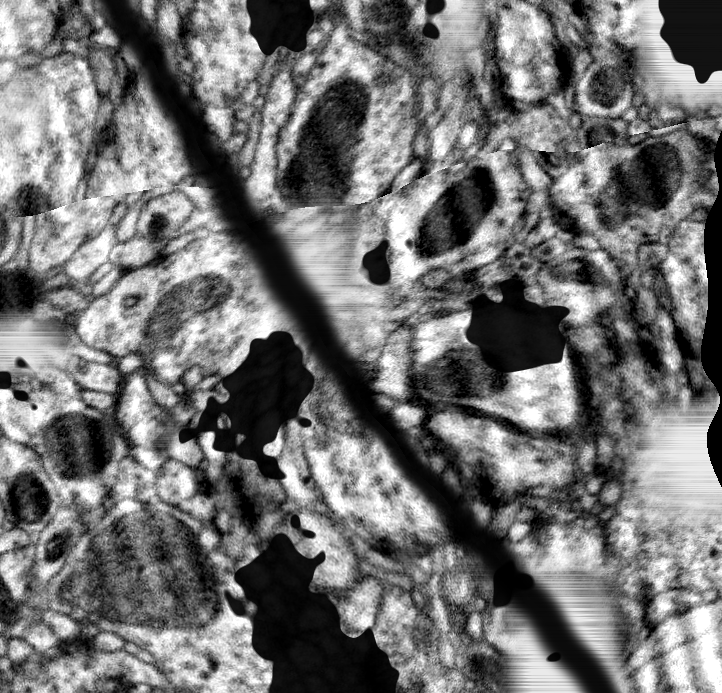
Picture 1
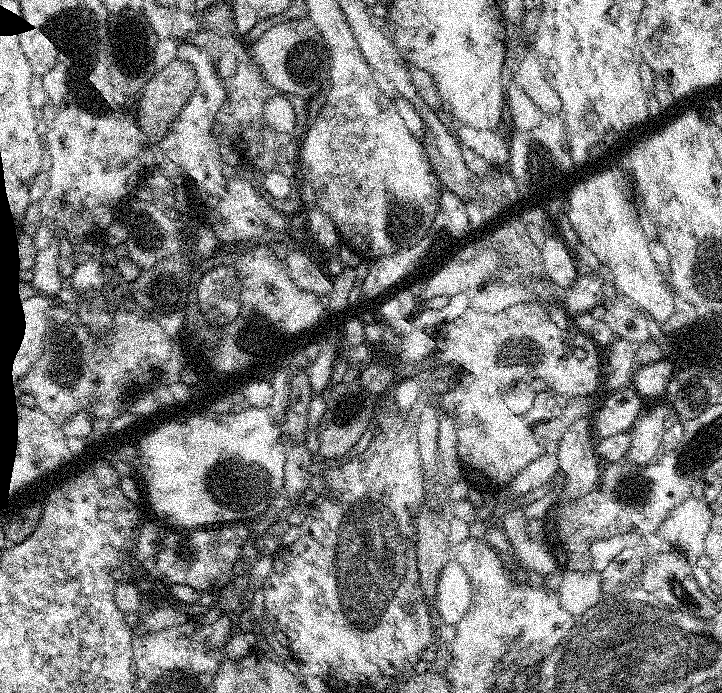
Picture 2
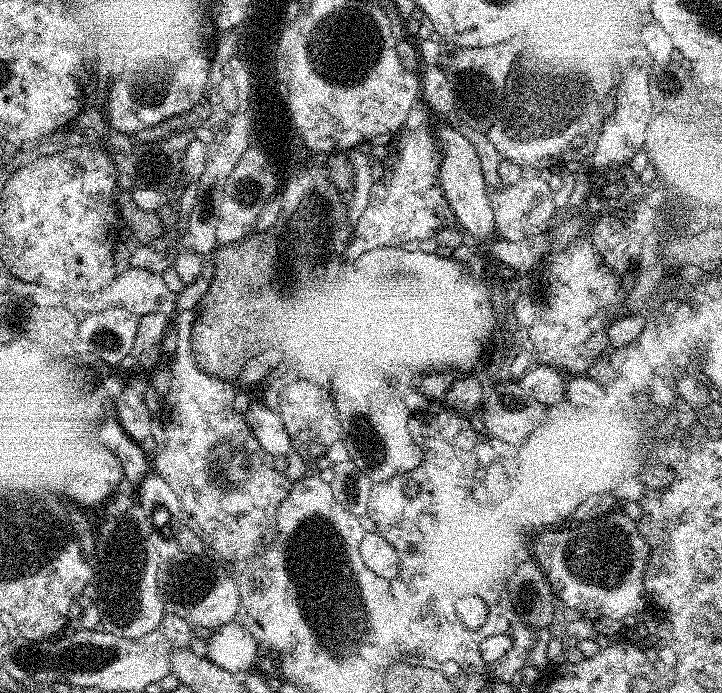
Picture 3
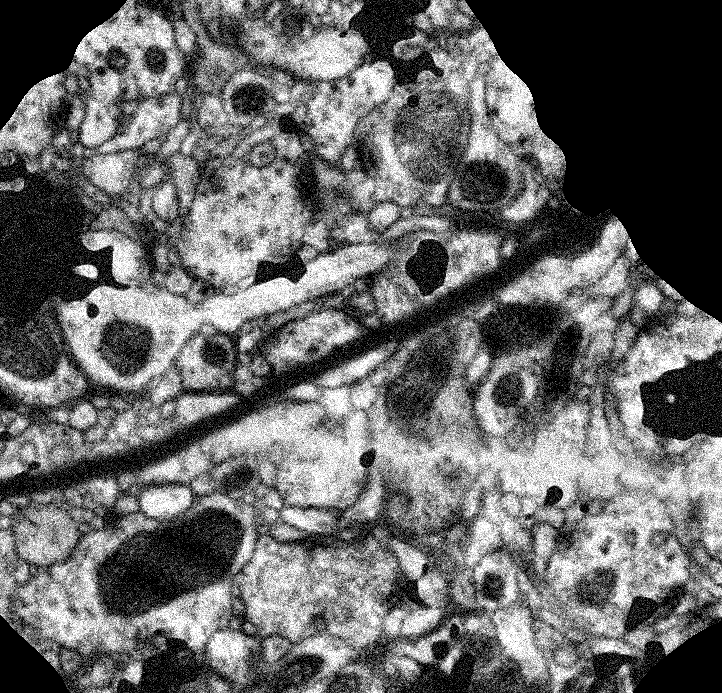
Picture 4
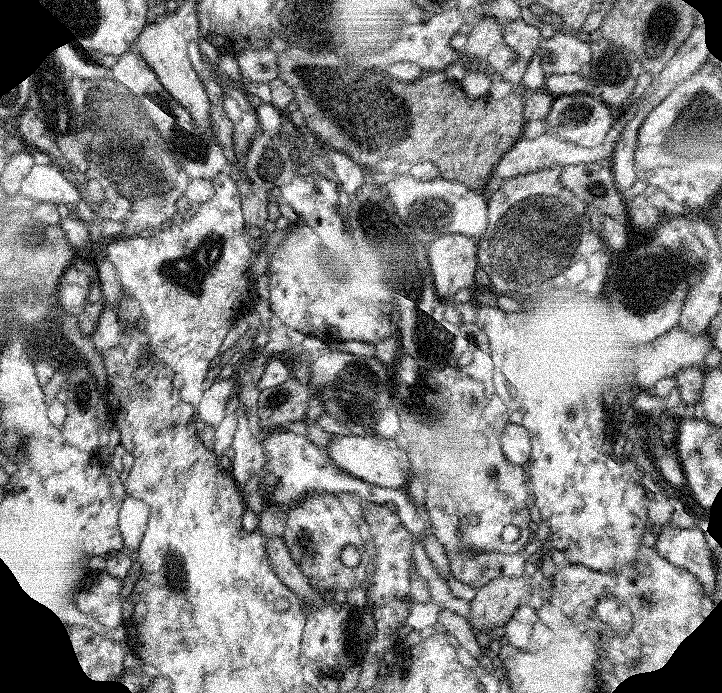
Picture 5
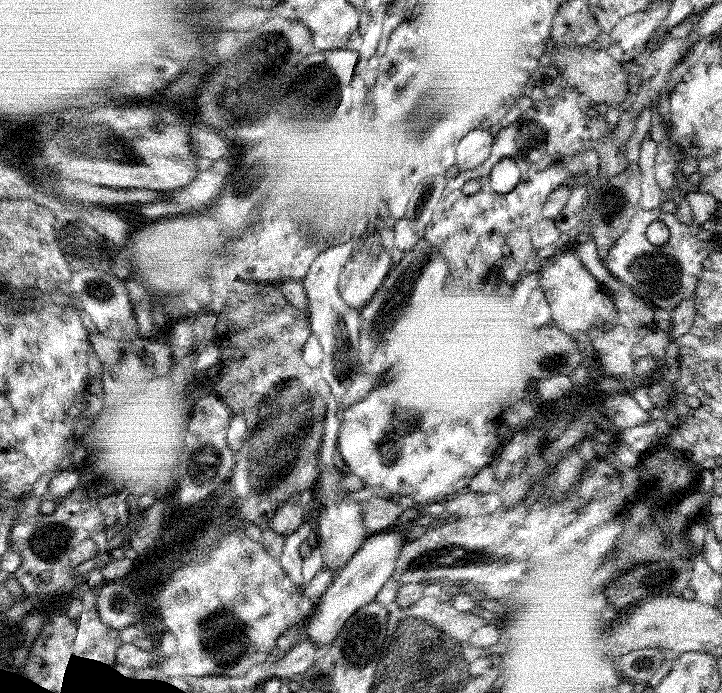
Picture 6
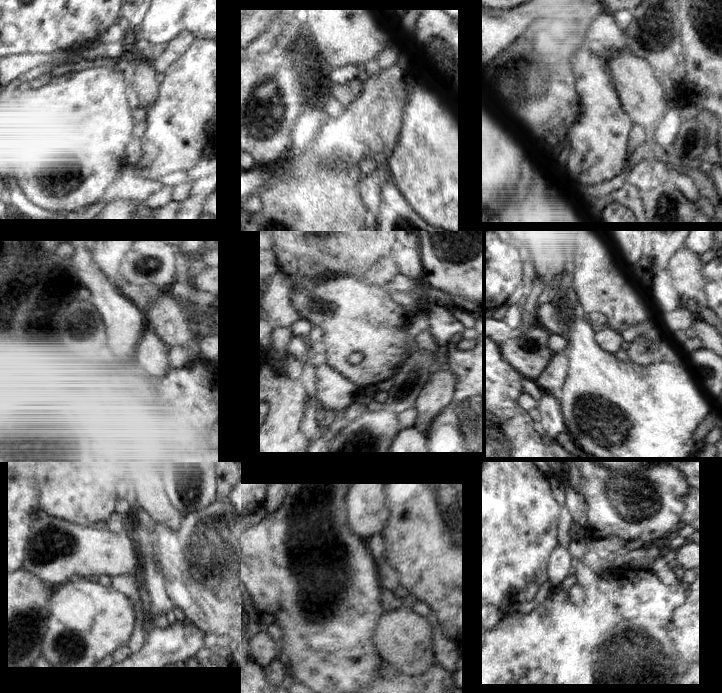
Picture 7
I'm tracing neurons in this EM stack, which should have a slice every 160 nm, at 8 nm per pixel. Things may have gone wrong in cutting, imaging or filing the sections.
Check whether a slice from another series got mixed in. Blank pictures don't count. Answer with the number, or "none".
none

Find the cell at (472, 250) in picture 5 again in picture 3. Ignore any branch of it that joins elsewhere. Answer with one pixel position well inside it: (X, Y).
(307, 412)

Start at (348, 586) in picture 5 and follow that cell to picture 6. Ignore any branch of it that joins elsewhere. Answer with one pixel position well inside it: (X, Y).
(659, 275)

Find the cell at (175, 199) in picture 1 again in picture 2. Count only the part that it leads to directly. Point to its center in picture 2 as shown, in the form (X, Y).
(561, 264)

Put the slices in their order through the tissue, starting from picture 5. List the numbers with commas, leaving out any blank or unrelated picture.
5, 6, 3, 4, 7, 2, 1

